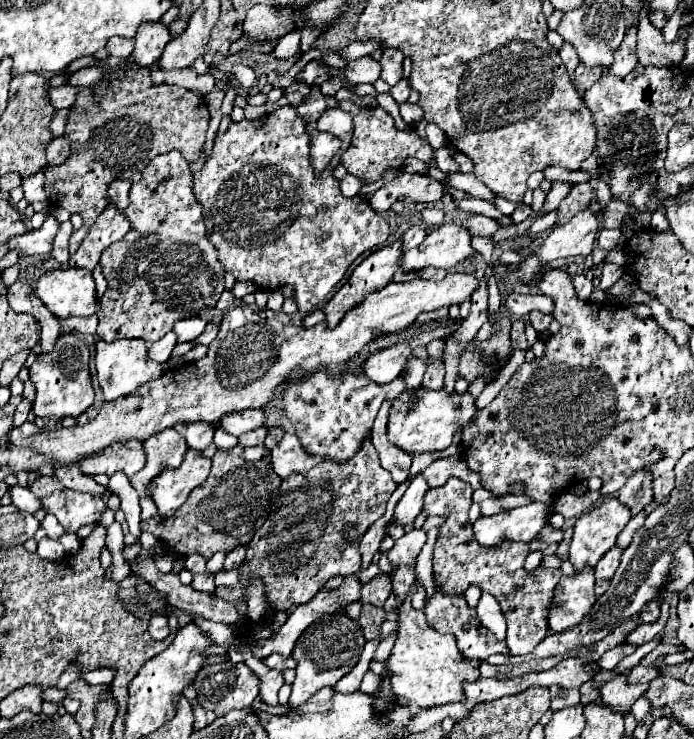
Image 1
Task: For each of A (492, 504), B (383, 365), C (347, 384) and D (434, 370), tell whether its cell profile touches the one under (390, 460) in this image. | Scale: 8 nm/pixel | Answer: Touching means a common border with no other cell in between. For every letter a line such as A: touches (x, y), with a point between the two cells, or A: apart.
A: apart
B: apart
C: touches (377, 412)
D: apart

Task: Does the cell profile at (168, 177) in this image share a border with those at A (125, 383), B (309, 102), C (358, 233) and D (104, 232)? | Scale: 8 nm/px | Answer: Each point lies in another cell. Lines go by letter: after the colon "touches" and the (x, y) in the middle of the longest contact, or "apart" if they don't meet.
A: touches (123, 338)
B: apart
C: touches (205, 225)
D: touches (117, 240)

